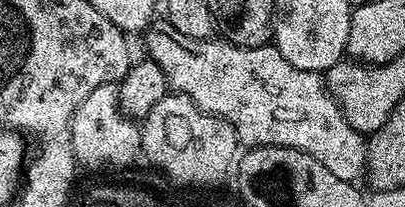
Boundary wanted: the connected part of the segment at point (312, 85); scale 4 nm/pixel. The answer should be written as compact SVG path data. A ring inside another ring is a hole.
M165 19L150 25L143 34L143 40L149 52L146 53L148 60L159 63L170 90L192 99L204 113L231 123L242 146L291 147L319 159L319 163L323 163L323 167L327 167L327 171L331 171L331 175L338 179L357 183L360 177L362 180L366 176L366 138L347 123L337 100L329 94L322 74L291 67L291 63L287 63L287 59L283 59L283 55L272 44L239 47L224 39L191 39L187 35L179 35L179 31L175 31L175 27Z

